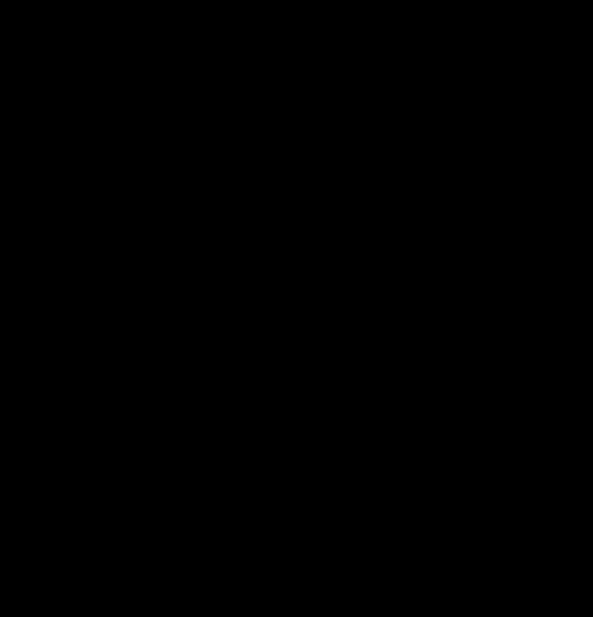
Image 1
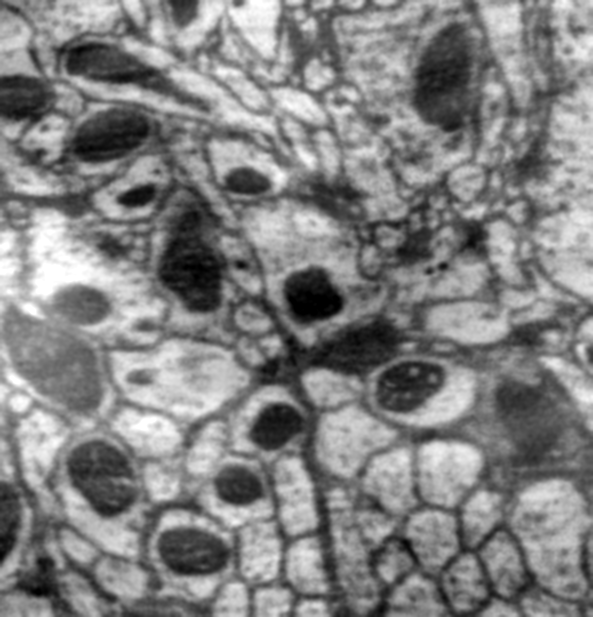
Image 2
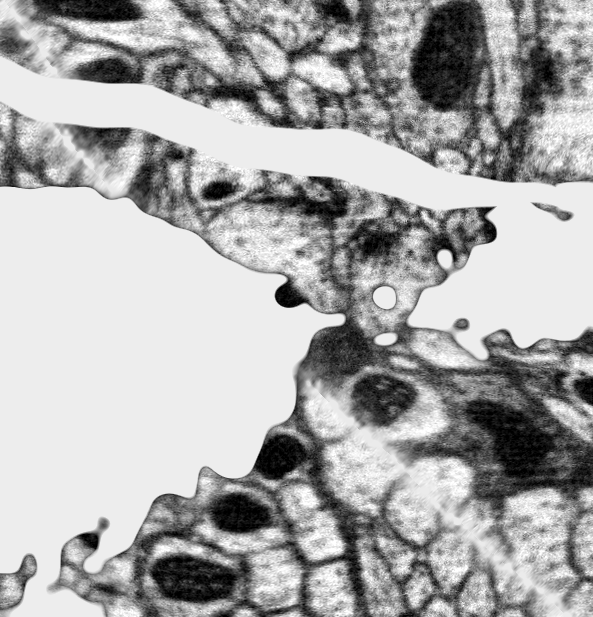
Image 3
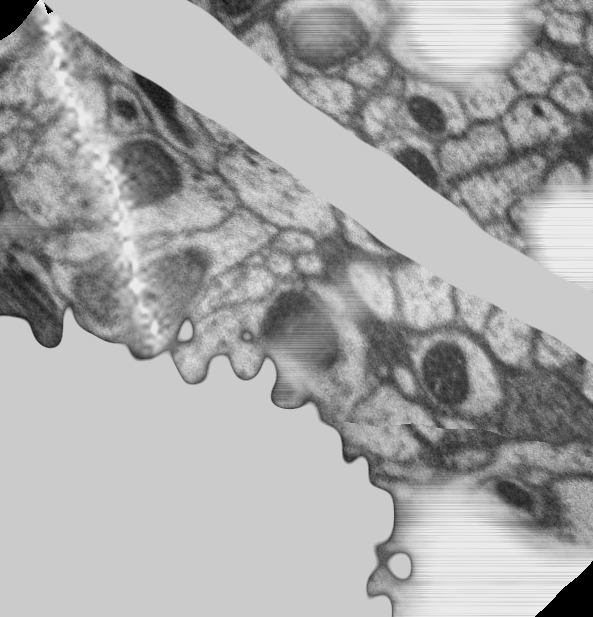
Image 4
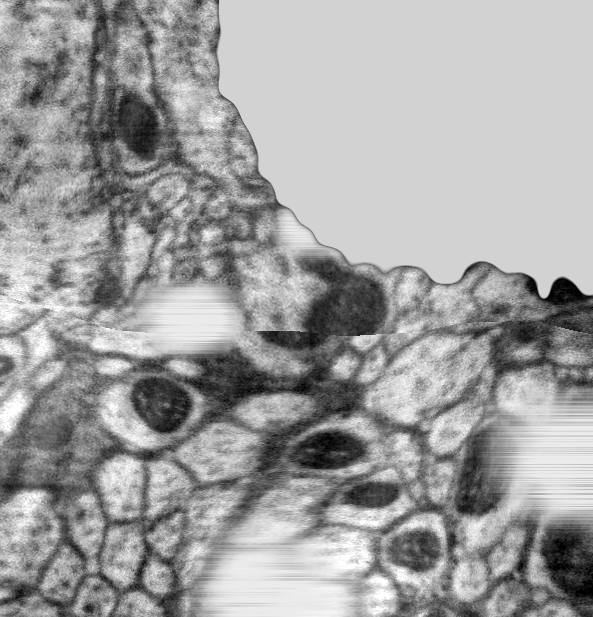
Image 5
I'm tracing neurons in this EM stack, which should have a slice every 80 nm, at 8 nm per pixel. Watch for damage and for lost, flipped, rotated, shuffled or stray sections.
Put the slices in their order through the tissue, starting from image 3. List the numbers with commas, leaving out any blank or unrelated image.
3, 2, 5, 4

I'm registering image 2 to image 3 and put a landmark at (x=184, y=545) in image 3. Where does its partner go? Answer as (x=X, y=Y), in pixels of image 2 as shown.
(x=191, y=515)

